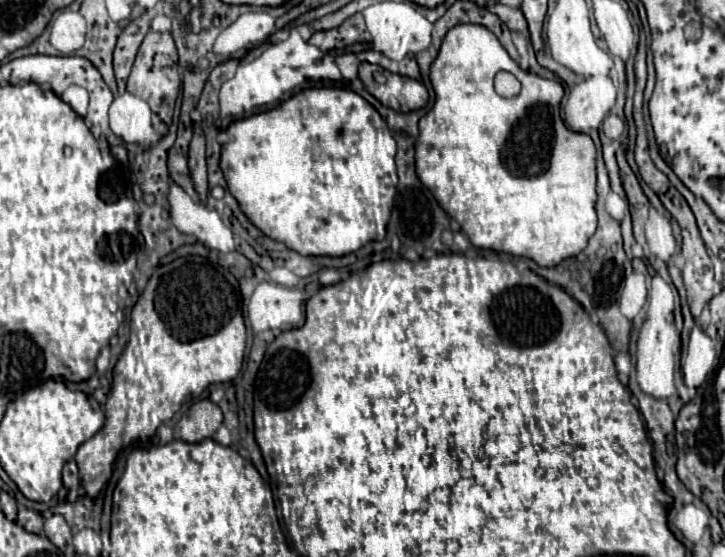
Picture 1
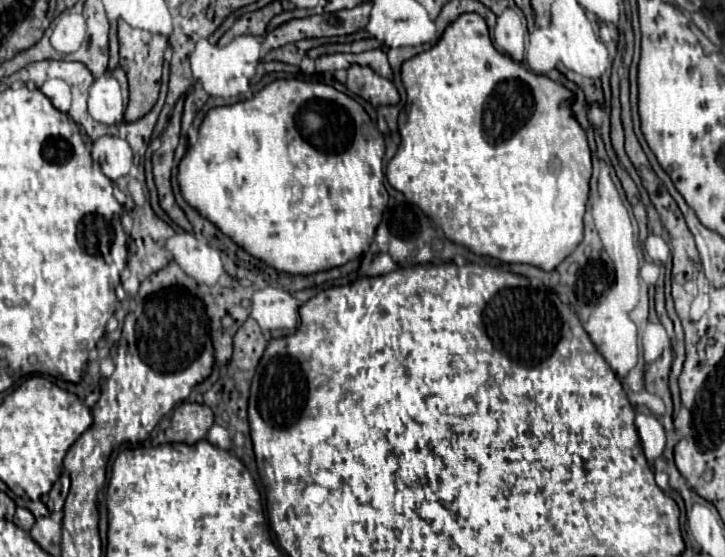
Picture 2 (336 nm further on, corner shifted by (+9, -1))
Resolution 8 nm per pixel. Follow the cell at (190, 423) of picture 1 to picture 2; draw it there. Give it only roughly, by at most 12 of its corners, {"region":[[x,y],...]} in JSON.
{"region":[[201,403],[175,407],[165,431],[169,443],[197,443],[213,425]]}

